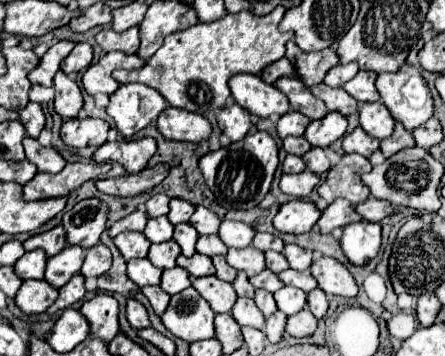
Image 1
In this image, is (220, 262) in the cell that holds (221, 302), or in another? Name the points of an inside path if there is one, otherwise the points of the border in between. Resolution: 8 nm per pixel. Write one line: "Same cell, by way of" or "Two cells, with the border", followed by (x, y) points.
Two cells, with the border (215, 275), (218, 278), (225, 280), (226, 282), (232, 283)

